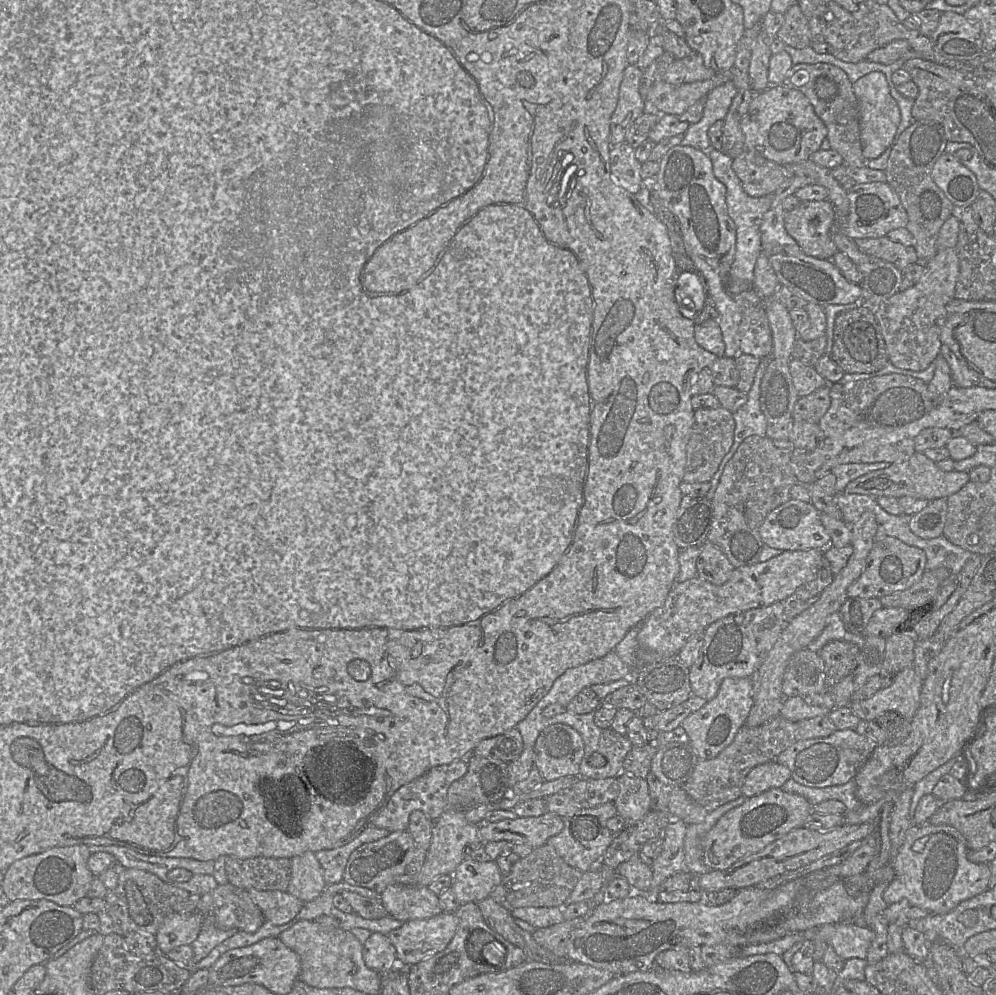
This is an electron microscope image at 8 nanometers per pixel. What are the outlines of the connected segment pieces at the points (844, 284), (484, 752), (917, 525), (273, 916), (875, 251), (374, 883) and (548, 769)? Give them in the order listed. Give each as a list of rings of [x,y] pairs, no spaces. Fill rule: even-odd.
[[[791,176],[774,192],[770,209],[764,214],[760,226],[761,251],[767,256],[780,286],[787,287],[793,294],[807,302],[825,307],[829,304],[859,303],[862,288],[845,279],[832,260],[822,260],[806,255],[797,242],[787,233],[784,225],[783,202],[801,187],[812,184],[807,177]]]
[[[515,727],[503,734],[484,739],[473,753],[485,758],[497,758],[504,762],[512,762],[520,757],[523,749],[523,737]]]
[[[947,499],[932,500],[922,511],[910,516],[910,530],[922,539],[937,538],[943,535],[947,512]]]
[[[251,888],[247,892],[261,909],[265,920],[276,926],[293,920],[305,904],[287,891],[262,891]]]
[[[886,236],[863,238],[854,241],[858,248],[865,254],[890,262],[901,271],[908,265],[919,261],[914,247],[893,242]]]
[[[407,830],[390,832],[384,838],[363,844],[350,855],[343,881],[372,889],[380,895],[388,885],[417,885],[426,856],[427,850],[418,847]]]
[[[556,723],[547,726],[539,734],[534,752],[535,767],[544,781],[553,781],[579,775],[584,756],[584,742],[574,728]]]

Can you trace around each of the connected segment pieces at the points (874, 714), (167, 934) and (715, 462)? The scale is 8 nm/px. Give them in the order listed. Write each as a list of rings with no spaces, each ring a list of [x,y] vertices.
[[[913,667],[895,674],[890,687],[881,688],[866,700],[850,703],[852,711],[861,720],[875,721],[887,712],[896,712],[903,719],[912,720],[920,705],[923,680]]]
[[[199,912],[168,915],[155,935],[158,951],[166,955],[178,946],[192,944],[202,924],[203,916]]]
[[[723,407],[694,410],[694,421],[686,445],[686,465],[682,481],[686,483],[710,482],[723,457],[733,443],[735,421],[730,411]]]

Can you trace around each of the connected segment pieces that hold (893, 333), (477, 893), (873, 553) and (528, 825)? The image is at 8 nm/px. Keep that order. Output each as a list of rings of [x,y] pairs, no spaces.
[[[956,247],[938,250],[936,255],[930,261],[925,263],[925,270],[919,281],[905,291],[897,292],[882,302],[874,310],[874,314],[885,342],[889,361],[893,366],[920,372],[927,369],[940,355],[942,346],[940,334],[946,321],[946,307],[953,299],[955,299],[958,276],[959,259]]]
[[[465,858],[453,873],[452,888],[460,905],[490,896],[503,879],[494,860],[479,862]]]
[[[895,537],[876,542],[870,551],[860,577],[847,589],[848,598],[878,598],[904,591],[918,582],[926,571],[927,557],[917,547],[909,546]]]
[[[552,812],[539,817],[517,817],[479,825],[482,844],[491,841],[522,843],[533,848],[545,845],[548,839],[564,828],[564,819]]]

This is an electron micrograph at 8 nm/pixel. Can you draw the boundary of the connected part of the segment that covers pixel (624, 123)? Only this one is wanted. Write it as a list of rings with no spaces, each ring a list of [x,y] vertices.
[[[627,65],[620,85],[617,106],[610,119],[611,149],[615,144],[625,142],[626,135],[634,123],[649,107],[640,95],[643,70],[637,65]]]

